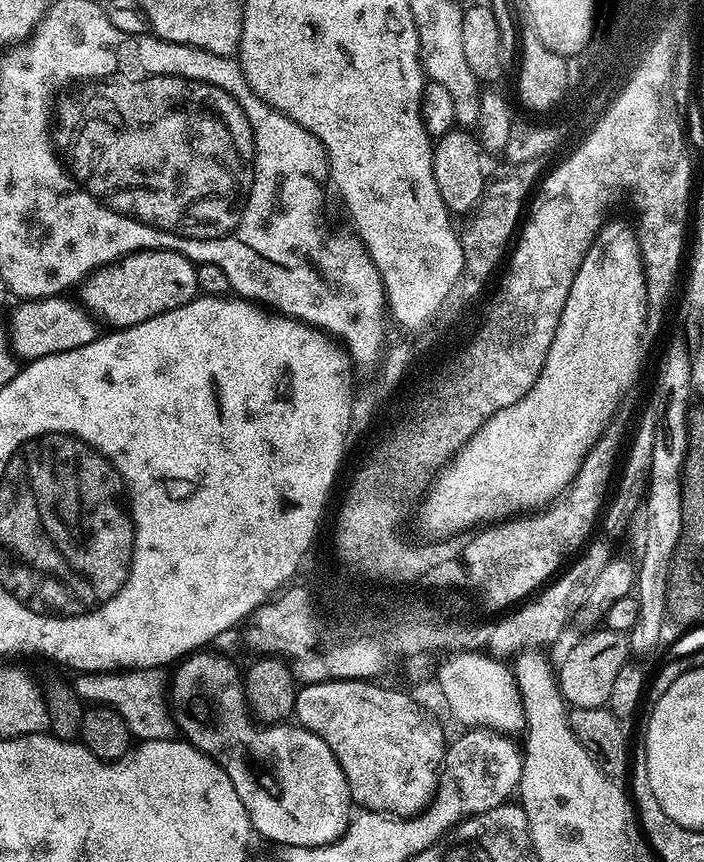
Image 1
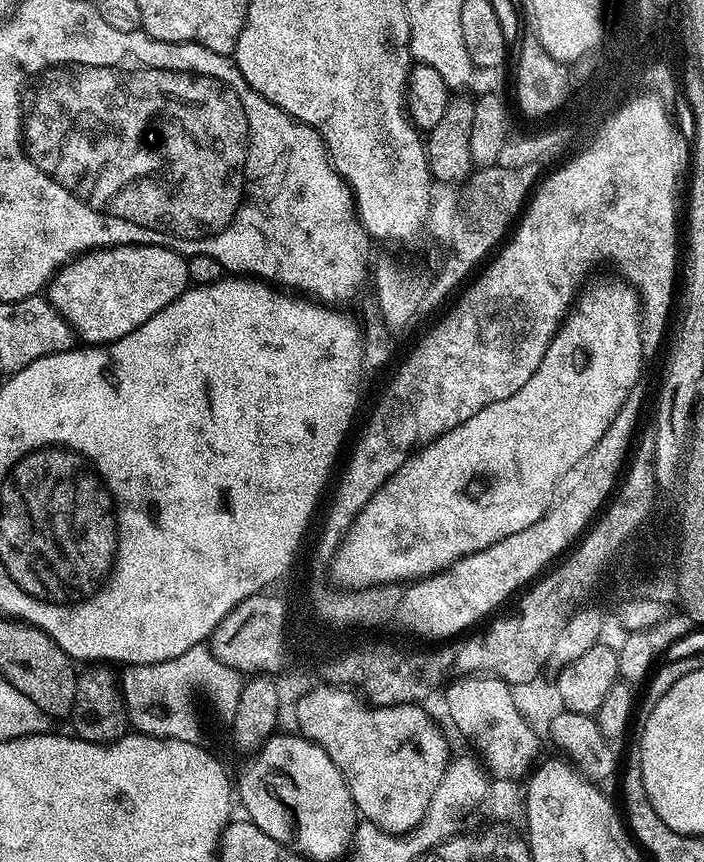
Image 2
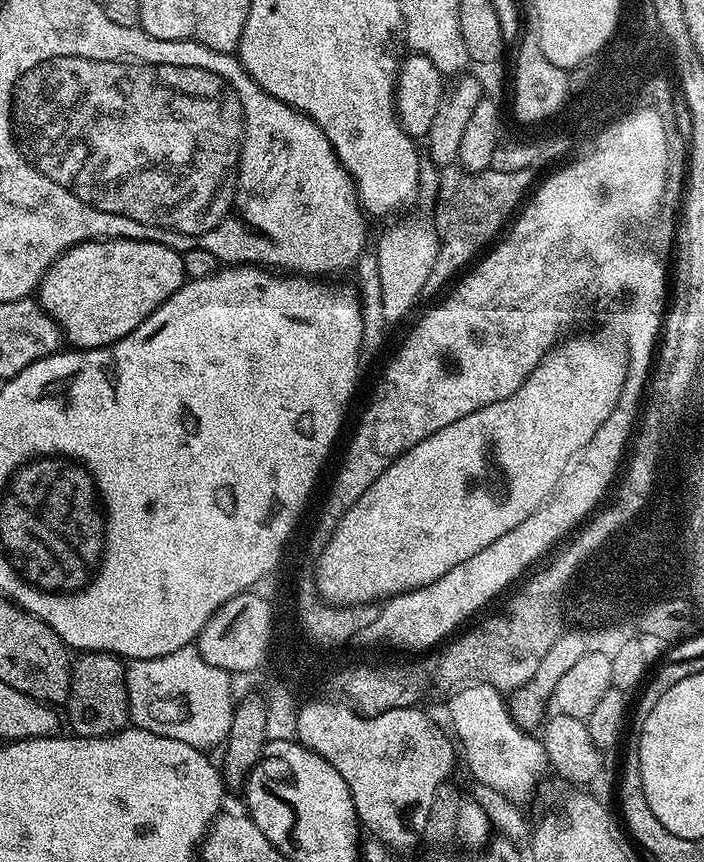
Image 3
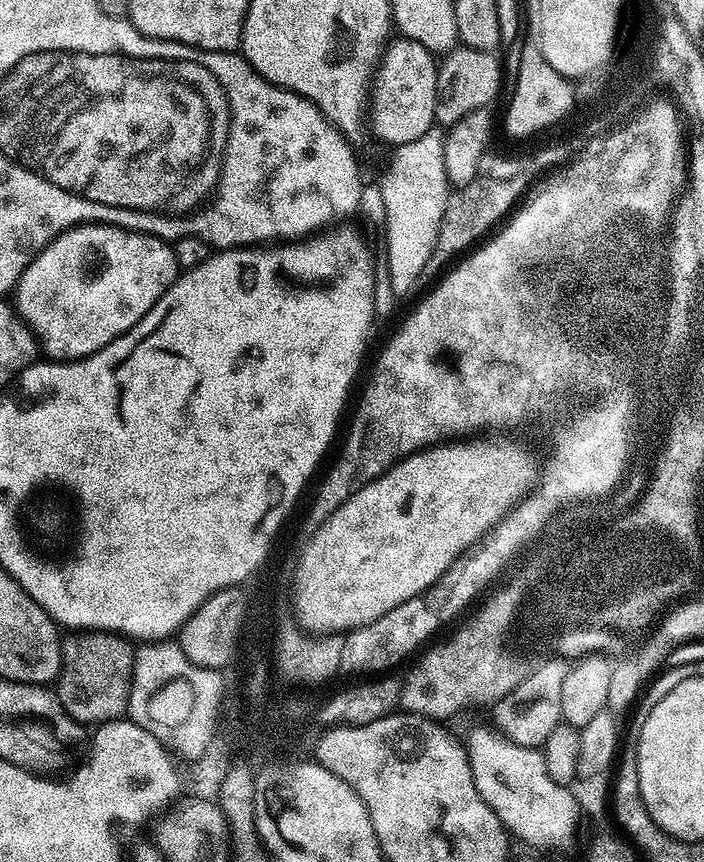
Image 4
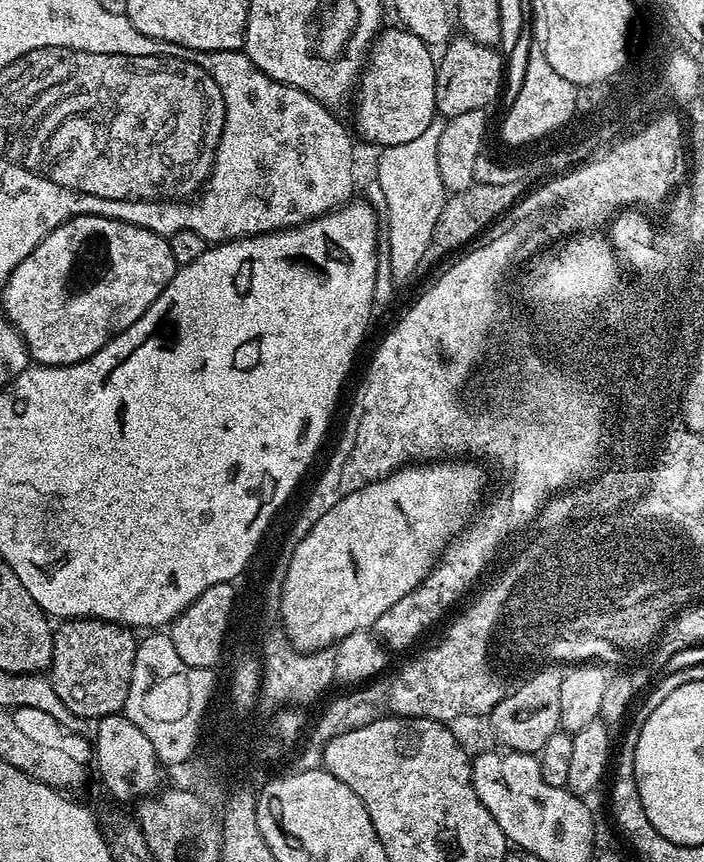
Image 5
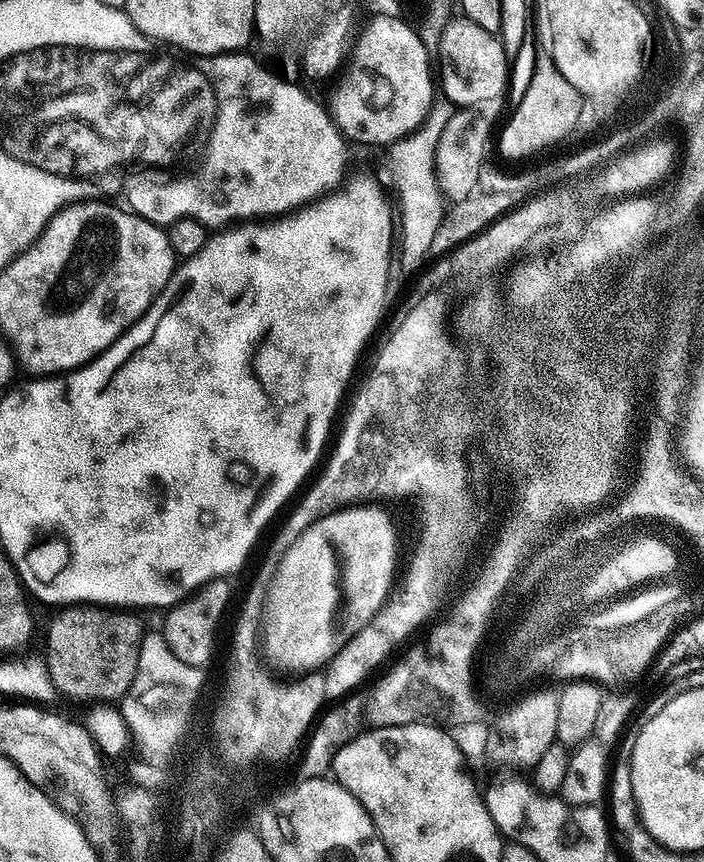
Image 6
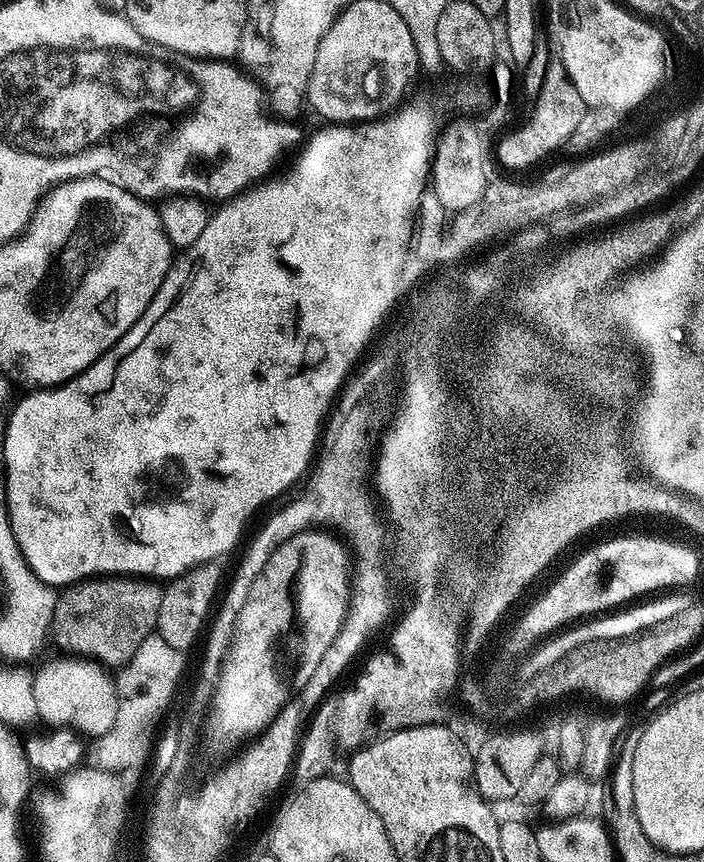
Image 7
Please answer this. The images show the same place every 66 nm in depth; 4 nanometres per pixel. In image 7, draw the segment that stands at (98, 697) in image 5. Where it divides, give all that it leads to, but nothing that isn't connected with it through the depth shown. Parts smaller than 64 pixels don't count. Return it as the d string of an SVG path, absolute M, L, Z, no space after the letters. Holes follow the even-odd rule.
M93 578L65 587L57 595L50 635L53 642L64 651L61 653L95 662L108 670L119 670L130 662L130 658L134 658L138 646L142 646L142 642L153 635L158 618L158 606L162 606L162 590L154 582L122 580L125 579Z

